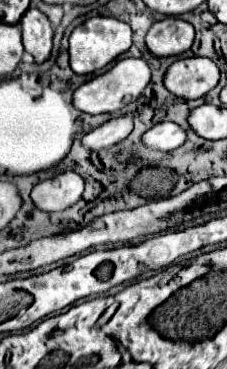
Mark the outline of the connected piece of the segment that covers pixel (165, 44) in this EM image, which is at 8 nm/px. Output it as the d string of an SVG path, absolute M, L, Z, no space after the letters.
M174 17L154 23L146 35L146 45L156 57L180 55L192 47L192 41L194 41L194 27Z

